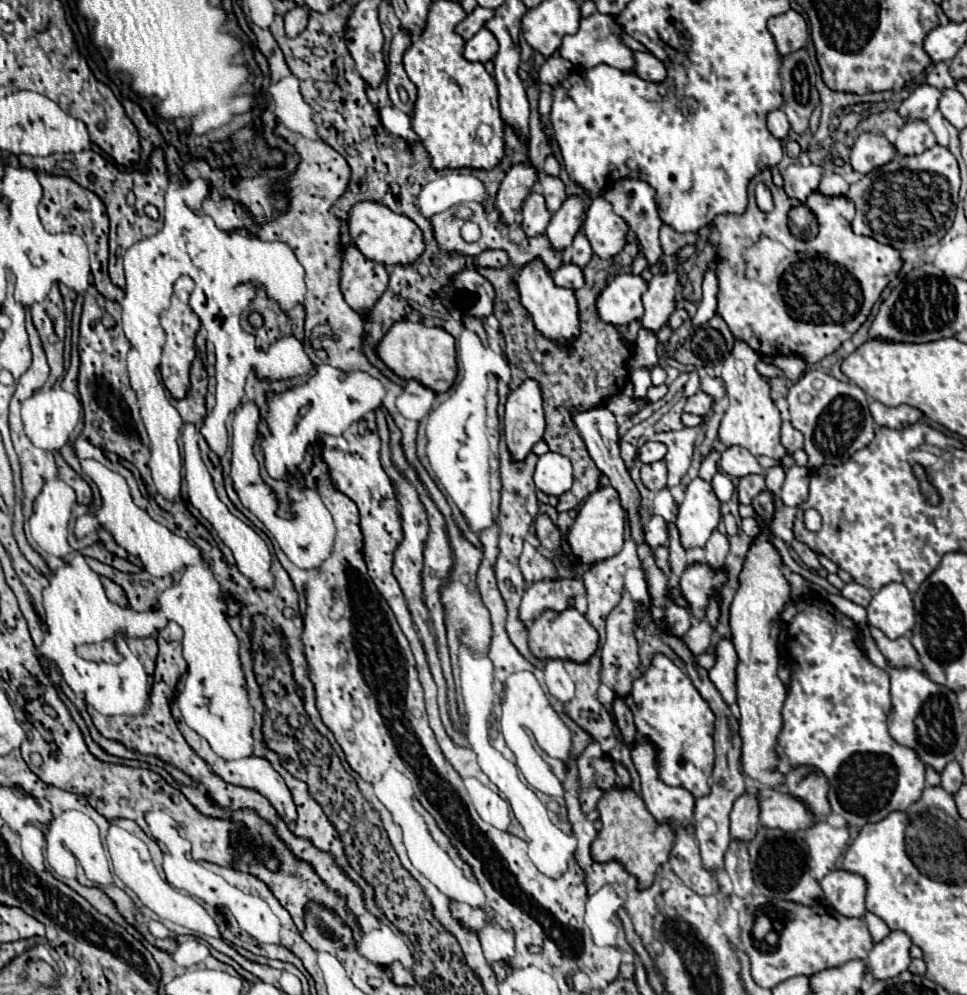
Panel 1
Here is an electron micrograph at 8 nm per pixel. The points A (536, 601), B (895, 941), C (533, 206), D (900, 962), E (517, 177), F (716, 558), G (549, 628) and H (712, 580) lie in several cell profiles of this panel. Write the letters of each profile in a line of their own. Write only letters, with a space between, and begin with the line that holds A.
A
B D
C
E
F
G
H

